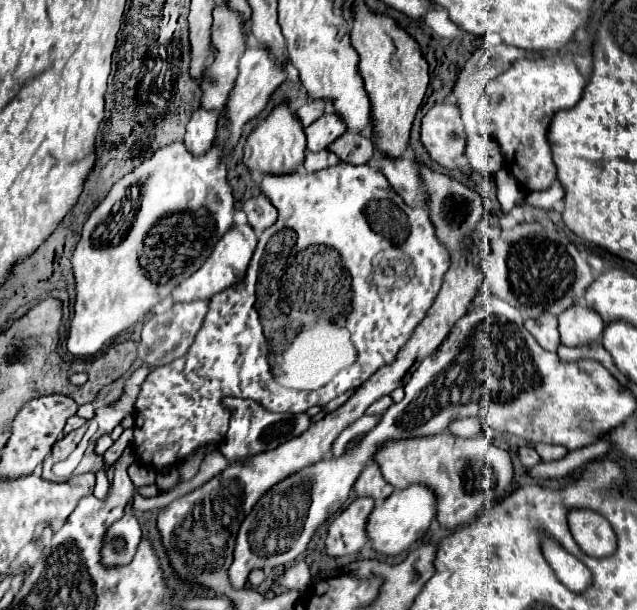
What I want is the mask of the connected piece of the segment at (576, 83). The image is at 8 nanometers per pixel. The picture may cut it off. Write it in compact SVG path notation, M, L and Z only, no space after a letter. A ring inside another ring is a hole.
M570 51L540 59L518 59L506 73L486 83L476 109L478 131L492 135L500 143L508 171L528 191L542 191L556 179L556 165L546 139L548 125L556 111L578 103L584 85L586 79L578 71Z

